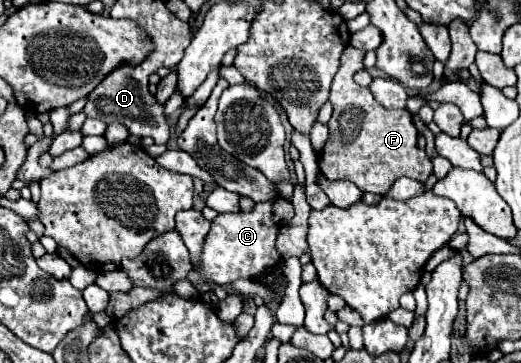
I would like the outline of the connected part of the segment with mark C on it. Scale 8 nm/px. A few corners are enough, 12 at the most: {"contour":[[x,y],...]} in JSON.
{"contour":[[274,201],[218,215],[200,275],[228,285],[280,263]]}

